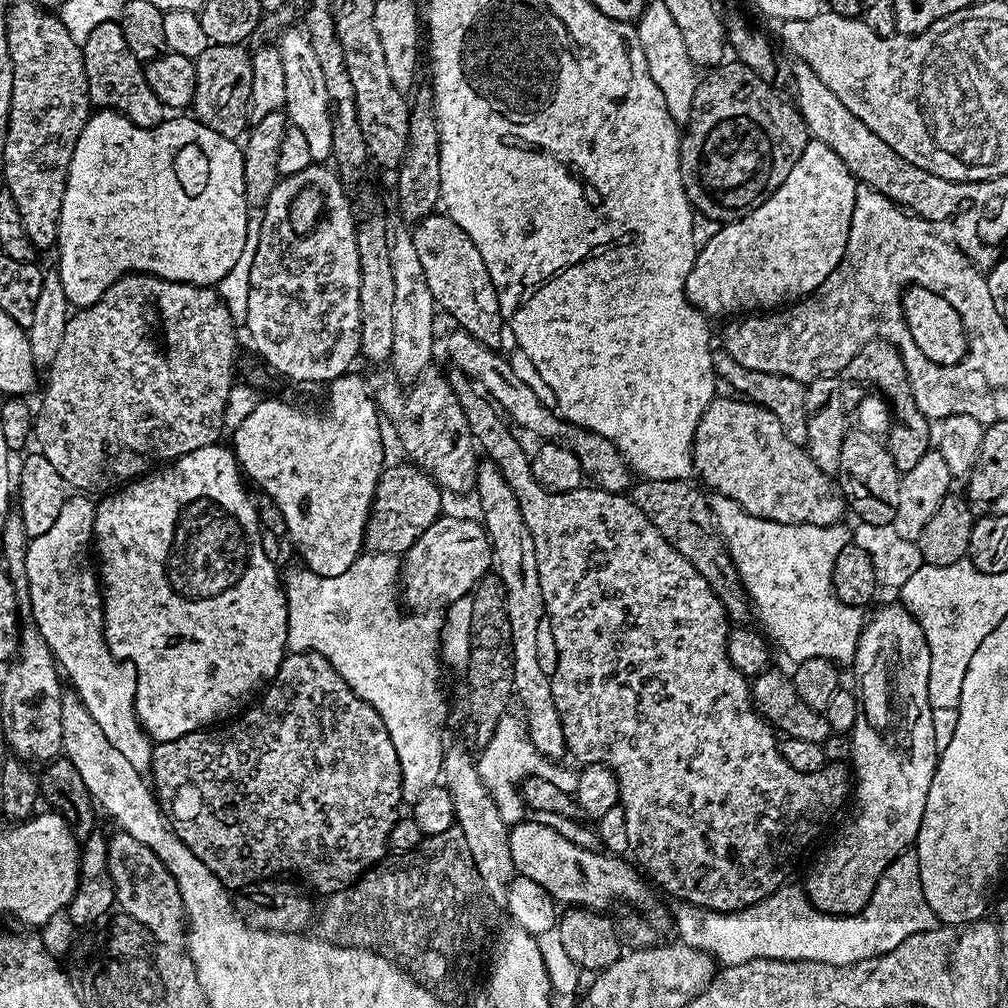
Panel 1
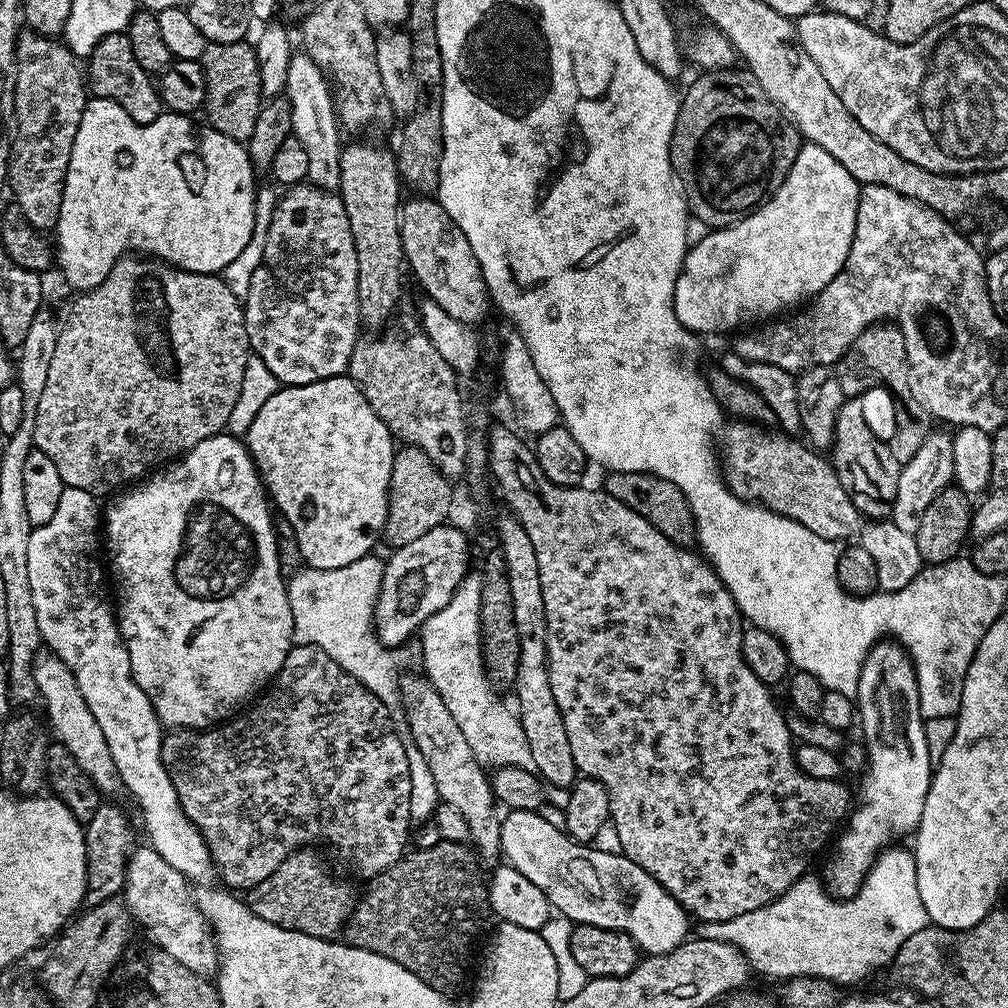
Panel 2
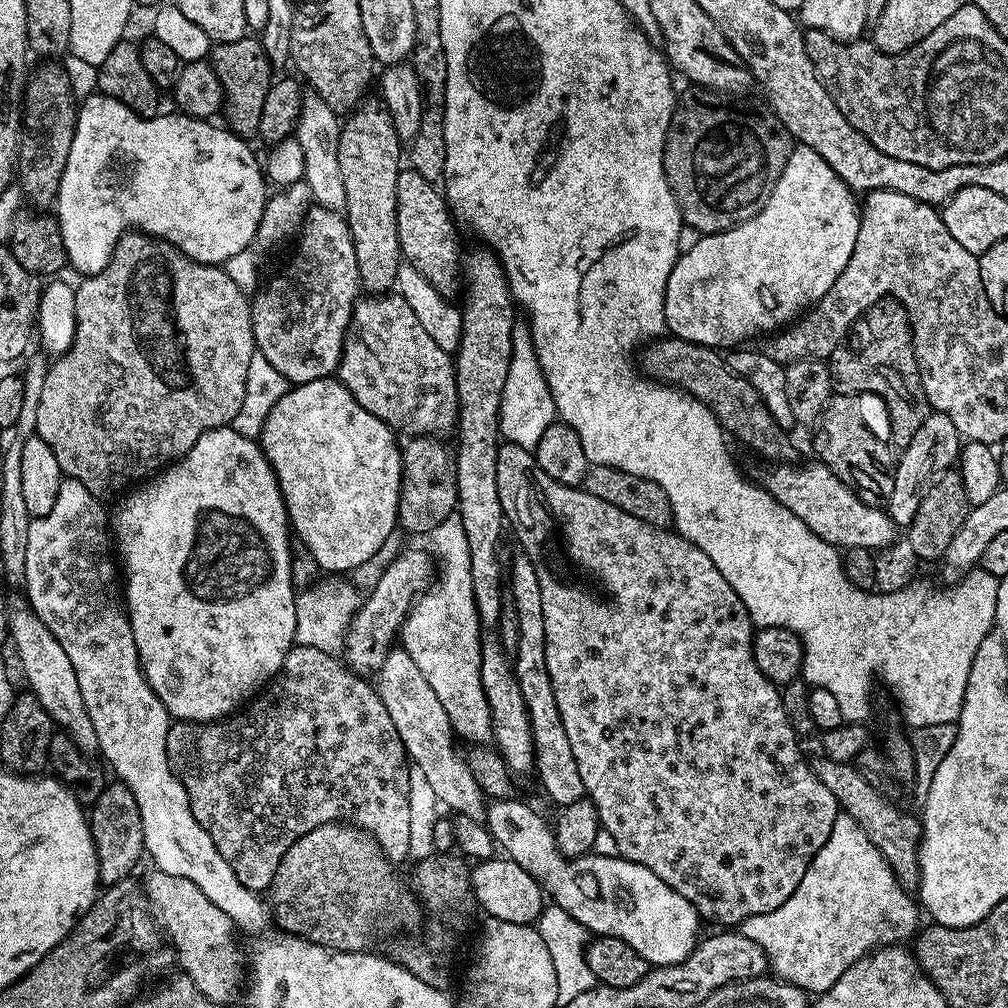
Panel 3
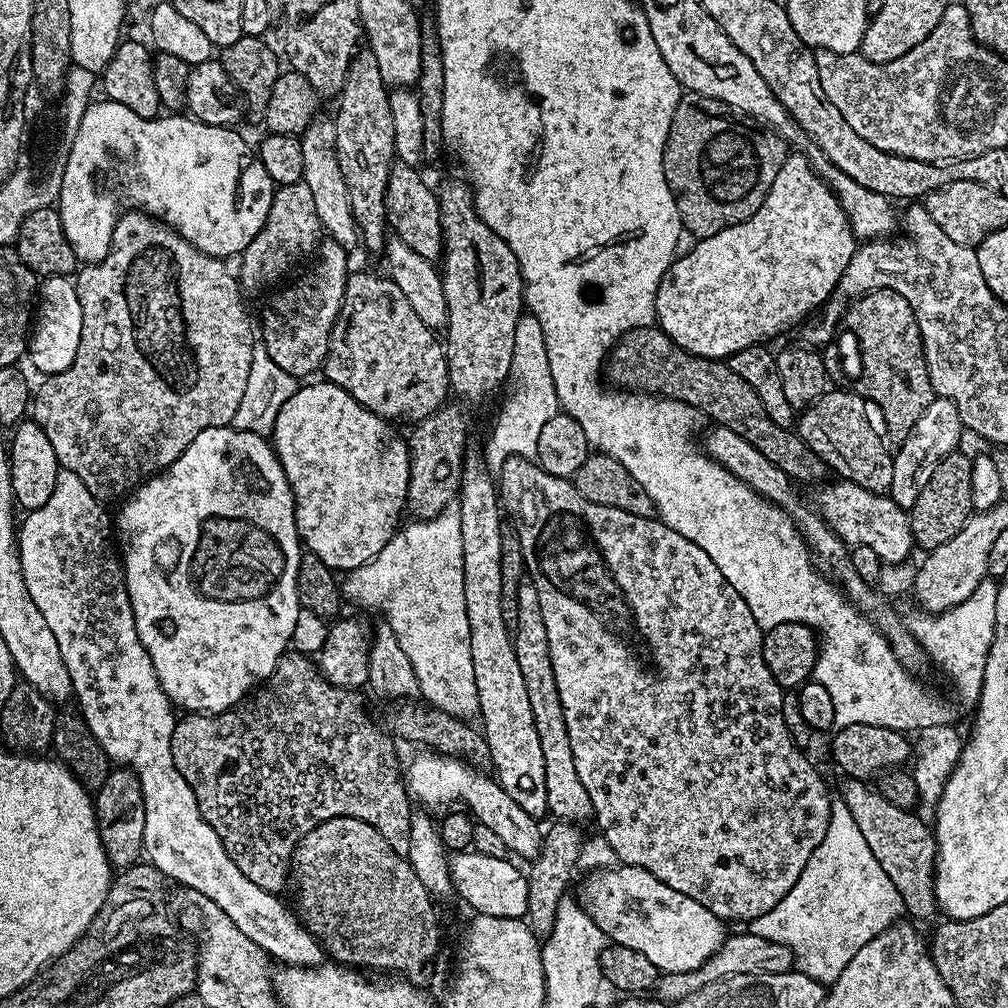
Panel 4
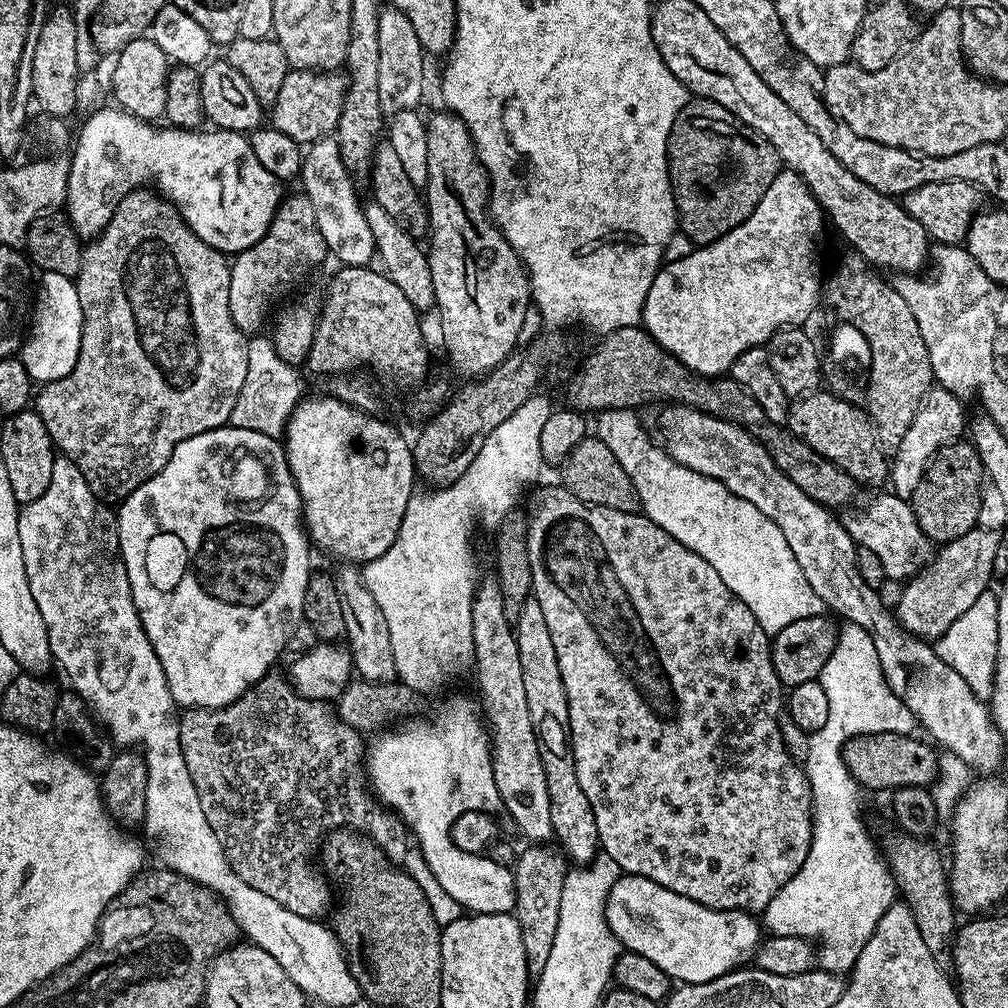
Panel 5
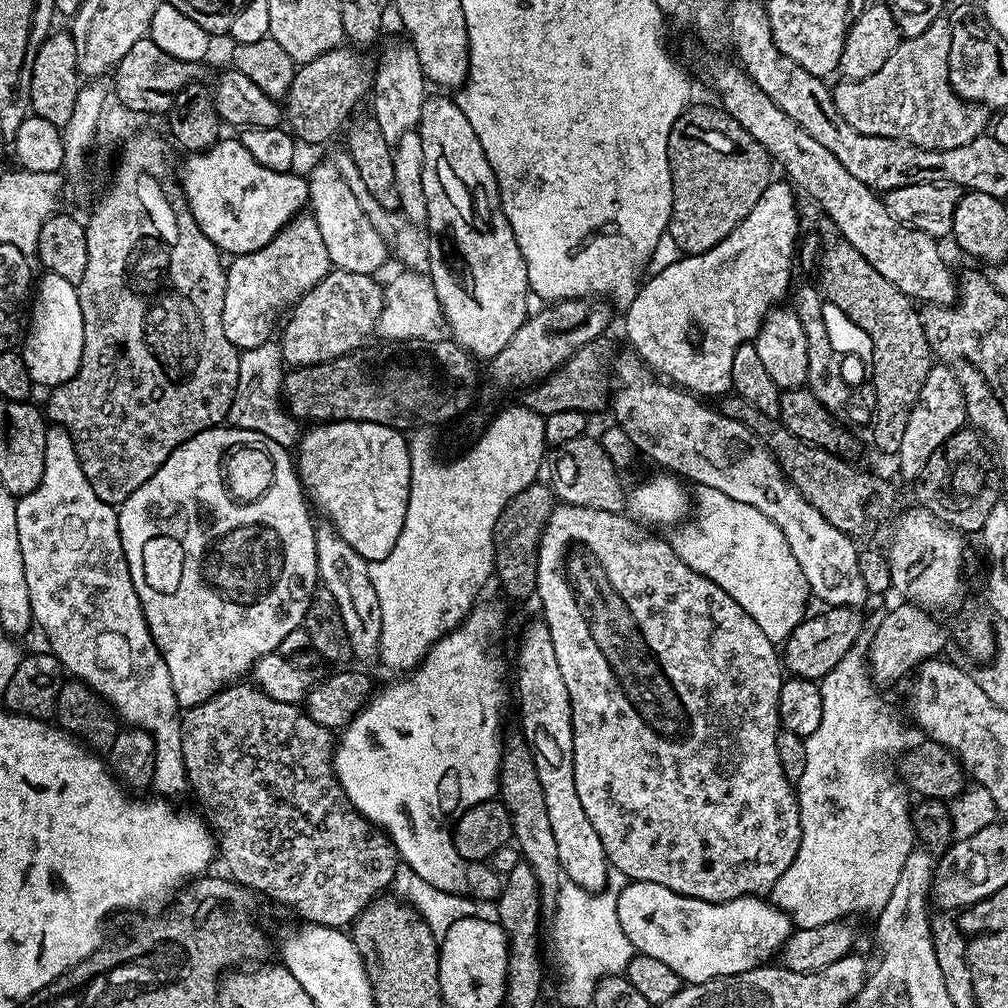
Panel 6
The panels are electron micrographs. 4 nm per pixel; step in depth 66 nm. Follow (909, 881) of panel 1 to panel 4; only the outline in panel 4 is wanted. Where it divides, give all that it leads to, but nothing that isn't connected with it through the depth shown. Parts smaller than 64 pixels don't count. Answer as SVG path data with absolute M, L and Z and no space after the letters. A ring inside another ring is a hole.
M836 802L826 826L826 838L810 854L810 862L806 862L806 870L794 882L790 894L774 910L751 921L750 930L758 938L770 938L770 942L789 948L795 971L831 986L870 938L878 938L882 930L904 915L902 898L895 886L888 883L878 858L870 854L862 830L854 823L854 814L843 802Z

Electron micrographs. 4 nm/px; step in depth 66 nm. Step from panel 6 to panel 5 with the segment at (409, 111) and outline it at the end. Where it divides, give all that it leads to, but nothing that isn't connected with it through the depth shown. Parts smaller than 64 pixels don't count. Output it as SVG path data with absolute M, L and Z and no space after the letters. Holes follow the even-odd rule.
M393 6L381 7L378 18L378 98L385 114L407 112L417 107L416 103L424 96L424 59L426 53L419 44L418 36L410 19Z

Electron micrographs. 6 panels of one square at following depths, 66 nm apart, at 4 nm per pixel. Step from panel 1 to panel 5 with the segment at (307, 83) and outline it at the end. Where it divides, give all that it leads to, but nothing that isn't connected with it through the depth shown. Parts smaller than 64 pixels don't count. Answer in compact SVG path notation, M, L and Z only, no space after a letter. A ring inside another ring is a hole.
M320 136L309 148L307 145L304 152L304 164L300 167L298 180L299 183L304 183L302 191L305 196L310 198L310 203L314 205L314 214L318 217L318 230L322 230L322 238L326 238L329 253L333 257L337 256L340 259L339 263L344 266L371 265L377 255L374 236L371 234L370 225L366 220L365 205L356 197L356 188L352 185L354 177L351 172L346 170L346 166L342 162L340 143L332 136Z

